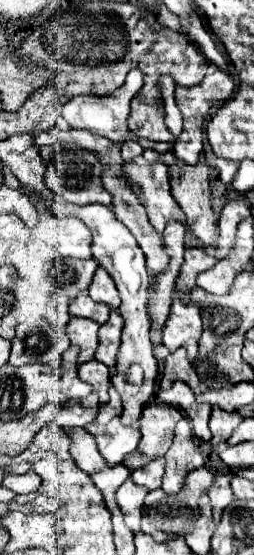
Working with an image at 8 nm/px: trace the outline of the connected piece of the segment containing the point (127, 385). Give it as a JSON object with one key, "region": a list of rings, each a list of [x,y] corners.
{"region":[[[56,201],[56,203],[48,203],[48,207],[52,209],[52,213],[58,219],[74,215],[88,225],[88,229],[94,235],[92,253],[94,253],[96,261],[110,273],[110,277],[114,279],[114,283],[120,291],[122,305],[118,307],[118,313],[124,319],[124,329],[122,329],[122,343],[120,343],[120,349],[116,355],[116,373],[112,375],[112,385],[116,387],[116,391],[120,393],[122,403],[124,403],[124,411],[120,415],[122,425],[134,425],[138,421],[142,409],[146,407],[150,395],[154,393],[154,383],[160,373],[158,361],[152,355],[152,343],[150,343],[150,317],[146,313],[146,301],[148,301],[148,289],[152,285],[152,277],[146,269],[144,253],[142,253],[140,245],[136,243],[134,235],[116,219],[112,209],[106,205],[78,207],[78,205],[70,205],[66,201]]]}

